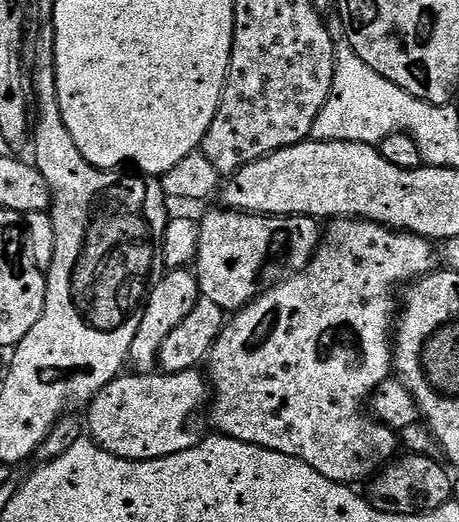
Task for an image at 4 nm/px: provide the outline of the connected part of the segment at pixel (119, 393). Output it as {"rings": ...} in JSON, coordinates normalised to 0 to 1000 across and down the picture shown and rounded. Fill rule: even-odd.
{"rings":[[[436,709],[370,718],[266,715],[240,730],[194,774],[190,826],[211,854],[251,875],[294,883],[344,879],[405,864],[429,851],[434,833],[420,828],[420,793],[438,778],[444,782],[449,772],[451,726]]]}

